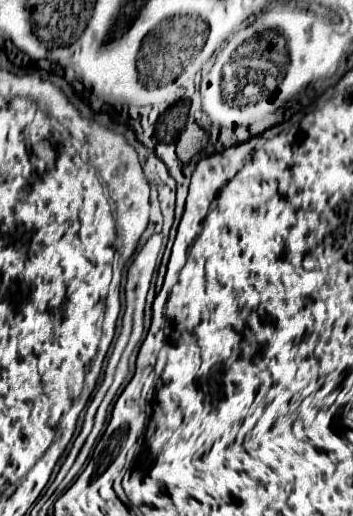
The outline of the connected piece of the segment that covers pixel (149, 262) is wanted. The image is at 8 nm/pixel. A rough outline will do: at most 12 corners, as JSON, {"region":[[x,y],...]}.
{"region":[[161,234],[137,252],[127,270],[127,308],[145,300]]}

